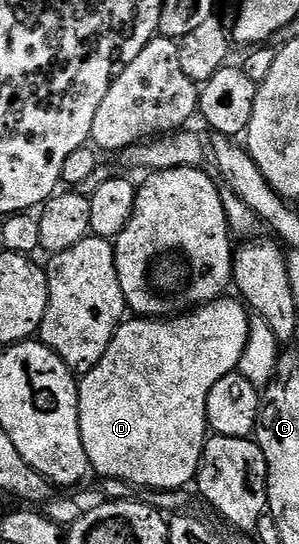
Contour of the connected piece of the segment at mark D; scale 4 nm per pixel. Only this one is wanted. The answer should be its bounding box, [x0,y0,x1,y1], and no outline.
[78,298,252,490]

